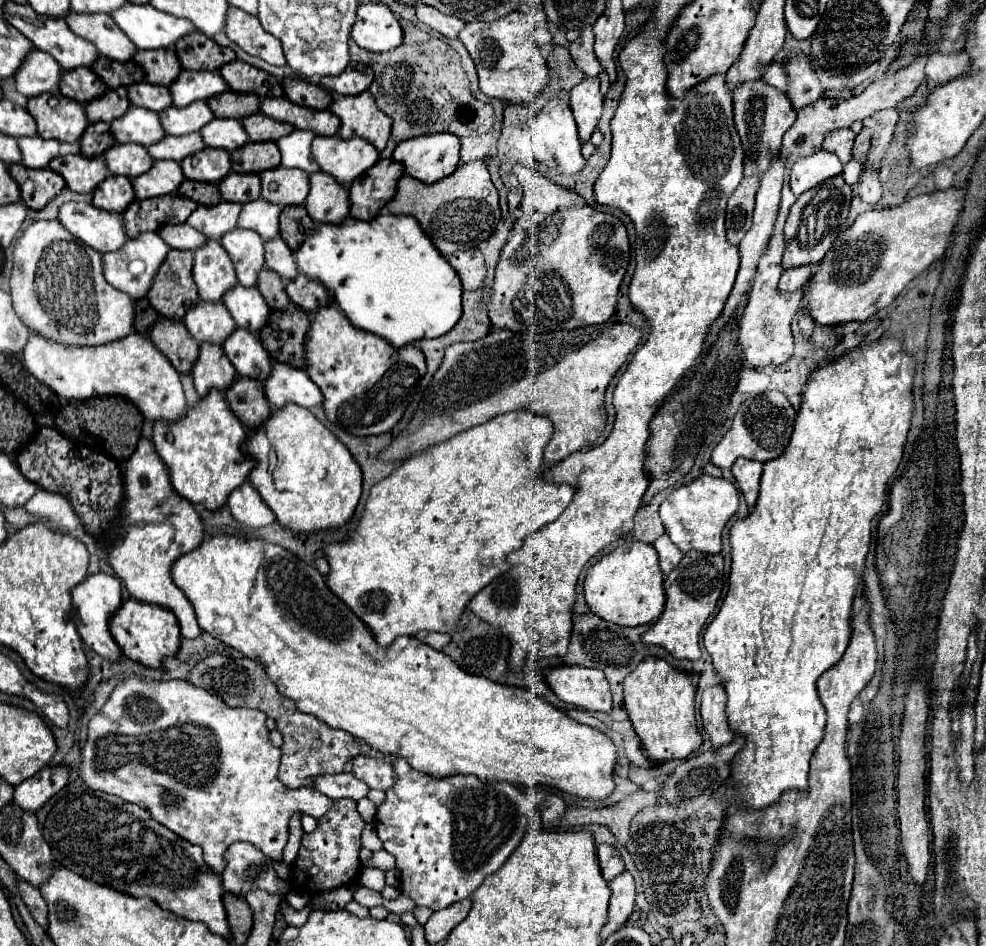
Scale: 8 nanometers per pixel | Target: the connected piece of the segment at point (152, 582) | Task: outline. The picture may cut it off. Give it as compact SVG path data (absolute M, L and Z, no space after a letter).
M139 438L135 452L125 462L123 478L125 500L121 504L119 522L113 528L113 538L109 536L105 542L107 562L115 570L115 574L125 582L131 598L173 610L181 634L185 638L197 638L201 634L201 628L197 624L191 602L171 580L171 566L181 554L187 554L201 544L201 518L195 512L193 504L173 490L169 470L159 458L151 438Z

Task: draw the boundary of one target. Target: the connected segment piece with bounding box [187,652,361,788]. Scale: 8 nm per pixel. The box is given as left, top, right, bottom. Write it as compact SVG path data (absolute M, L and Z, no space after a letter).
M215 652L193 666L193 670L187 674L187 682L197 688L209 690L215 696L221 696L227 706L255 708L277 722L277 730L283 734L285 740L281 746L283 758L279 766L279 780L287 788L311 788L315 784L315 778L321 774L351 772L353 758L361 754L361 744L355 736L343 730L335 730L311 714L299 712L295 702L279 694L277 686L267 678L261 662L239 654L227 656L223 652Z

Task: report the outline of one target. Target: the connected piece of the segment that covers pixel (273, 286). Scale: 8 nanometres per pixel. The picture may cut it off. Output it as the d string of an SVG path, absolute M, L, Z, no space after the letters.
M261 270L257 288L267 300L271 310L285 310L289 306L289 298L285 292L285 282L273 270Z

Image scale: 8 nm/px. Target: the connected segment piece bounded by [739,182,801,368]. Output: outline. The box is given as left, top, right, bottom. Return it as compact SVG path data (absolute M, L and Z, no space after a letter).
M783 182L781 190L781 204L779 204L779 214L775 222L775 230L771 234L771 242L767 244L767 250L763 252L763 258L759 258L757 274L753 280L753 288L749 294L749 302L743 310L743 318L739 322L739 344L743 346L743 364L751 368L761 368L769 364L783 364L793 356L793 334L791 334L791 320L795 312L799 310L801 304L801 292L791 292L791 294L781 294L777 290L779 276L783 272L781 268L781 256L785 250L785 240L783 240L783 226L789 214L789 208L793 206L795 196L789 188L789 182Z

